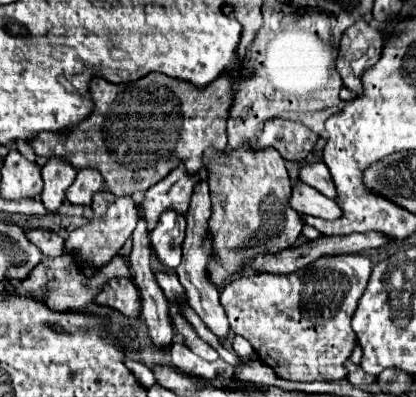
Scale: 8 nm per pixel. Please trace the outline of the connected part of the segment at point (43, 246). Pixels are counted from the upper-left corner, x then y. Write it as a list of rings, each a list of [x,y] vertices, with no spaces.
[[[26,229],[24,233],[30,239],[30,243],[34,243],[44,255],[48,255],[48,257],[62,255],[64,239],[60,235],[56,235],[52,231],[46,231],[46,229]]]

